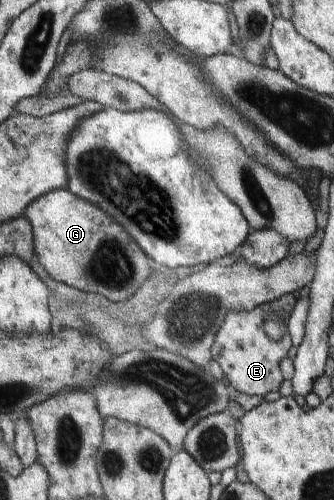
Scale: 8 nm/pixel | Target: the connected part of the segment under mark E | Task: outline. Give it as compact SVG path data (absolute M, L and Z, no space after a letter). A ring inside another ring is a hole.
M286 293L286 296L279 298L277 301L265 304L250 312L234 312L230 311L222 323L222 327L211 348L212 359L218 363L224 372L224 380L230 387L233 395L237 393L245 393L246 395L256 395L256 397L264 398L272 391L279 391L284 380L282 371L280 371L280 361L288 356L291 341L272 341L264 331L262 331L262 323L265 316L271 312L281 317L284 323L288 323L288 319L293 312L293 308L297 303L297 293Z

